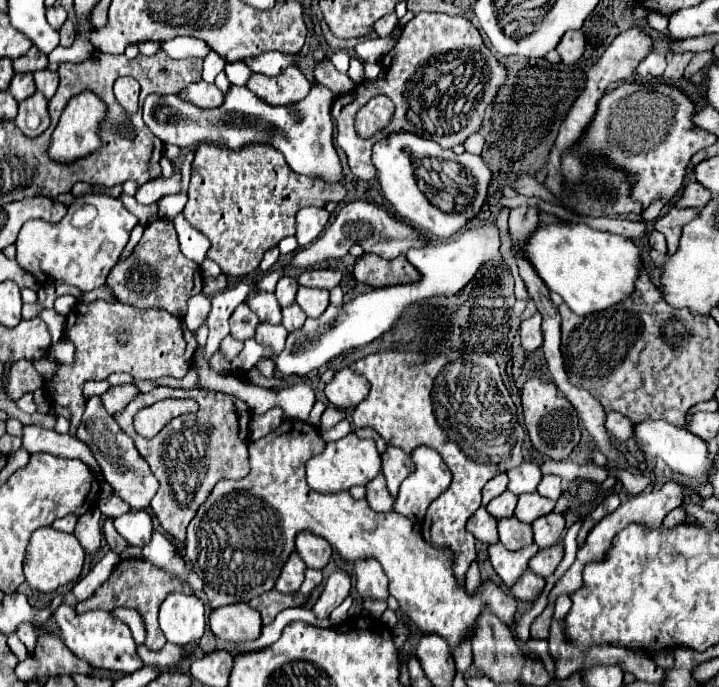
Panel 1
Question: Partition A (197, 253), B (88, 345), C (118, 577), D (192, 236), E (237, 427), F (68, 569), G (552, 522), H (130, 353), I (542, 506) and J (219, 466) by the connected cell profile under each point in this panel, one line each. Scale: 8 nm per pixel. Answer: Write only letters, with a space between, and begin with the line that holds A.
A D
B H
C
E J
F
G
I

